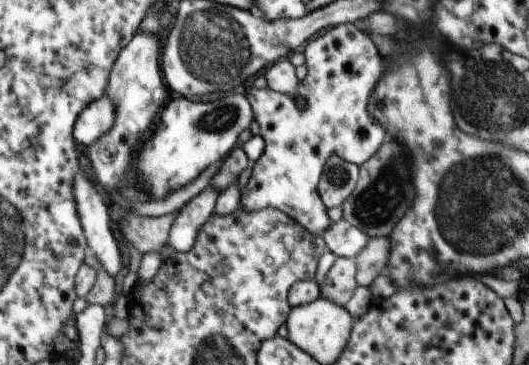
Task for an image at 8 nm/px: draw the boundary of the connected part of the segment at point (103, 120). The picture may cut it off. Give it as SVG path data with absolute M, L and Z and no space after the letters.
M106 95L90 102L74 124L73 138L85 148L100 140L114 125L115 105Z

